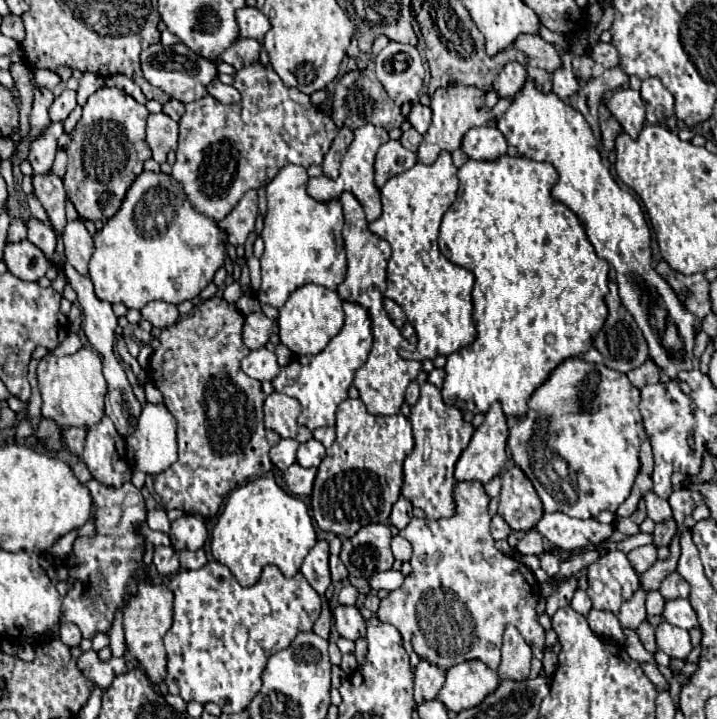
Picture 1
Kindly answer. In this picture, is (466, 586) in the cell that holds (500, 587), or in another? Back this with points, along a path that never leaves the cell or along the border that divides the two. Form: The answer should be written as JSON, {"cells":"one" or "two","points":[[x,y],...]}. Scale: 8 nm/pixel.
{"cells":"one","points":[[483,586]]}

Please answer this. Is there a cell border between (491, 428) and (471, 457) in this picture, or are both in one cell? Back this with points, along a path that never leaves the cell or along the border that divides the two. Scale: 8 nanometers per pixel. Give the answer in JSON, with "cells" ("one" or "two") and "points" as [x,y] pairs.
{"cells":"one","points":[[491,441],[470,455]]}

